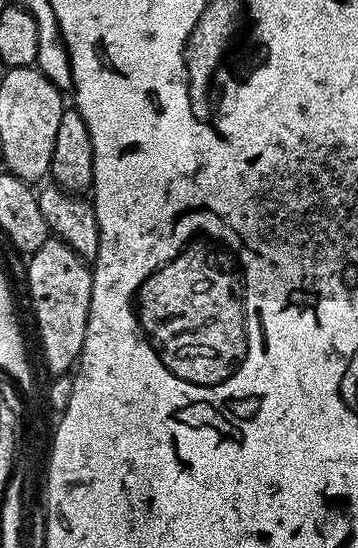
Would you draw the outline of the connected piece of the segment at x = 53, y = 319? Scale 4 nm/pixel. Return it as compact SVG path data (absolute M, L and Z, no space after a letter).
M53 237L46 239L44 245L40 245L40 249L29 256L27 263L30 264L26 267L26 283L30 286L34 319L38 322L42 359L51 376L67 374L77 364L86 336L94 280L91 264L79 257L64 241Z

